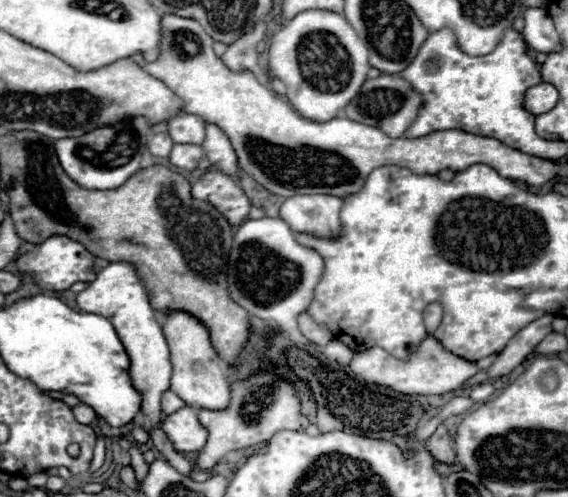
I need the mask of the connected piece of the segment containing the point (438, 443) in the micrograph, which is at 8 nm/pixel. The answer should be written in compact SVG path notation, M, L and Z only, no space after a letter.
M440 424L436 428L436 432L424 442L424 446L426 446L426 450L430 450L430 454L436 462L444 462L444 464L454 464L456 462L456 454L454 454L454 448L452 448L452 438L450 438L444 424Z

